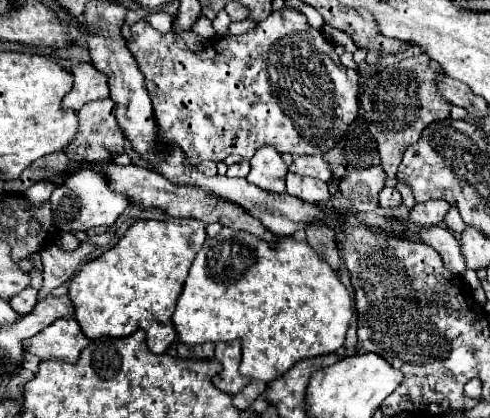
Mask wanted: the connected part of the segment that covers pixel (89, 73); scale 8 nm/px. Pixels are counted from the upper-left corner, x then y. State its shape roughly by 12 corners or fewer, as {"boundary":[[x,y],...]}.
{"boundary":[[75,63],[73,89],[63,107],[109,97],[107,75],[93,63]]}

